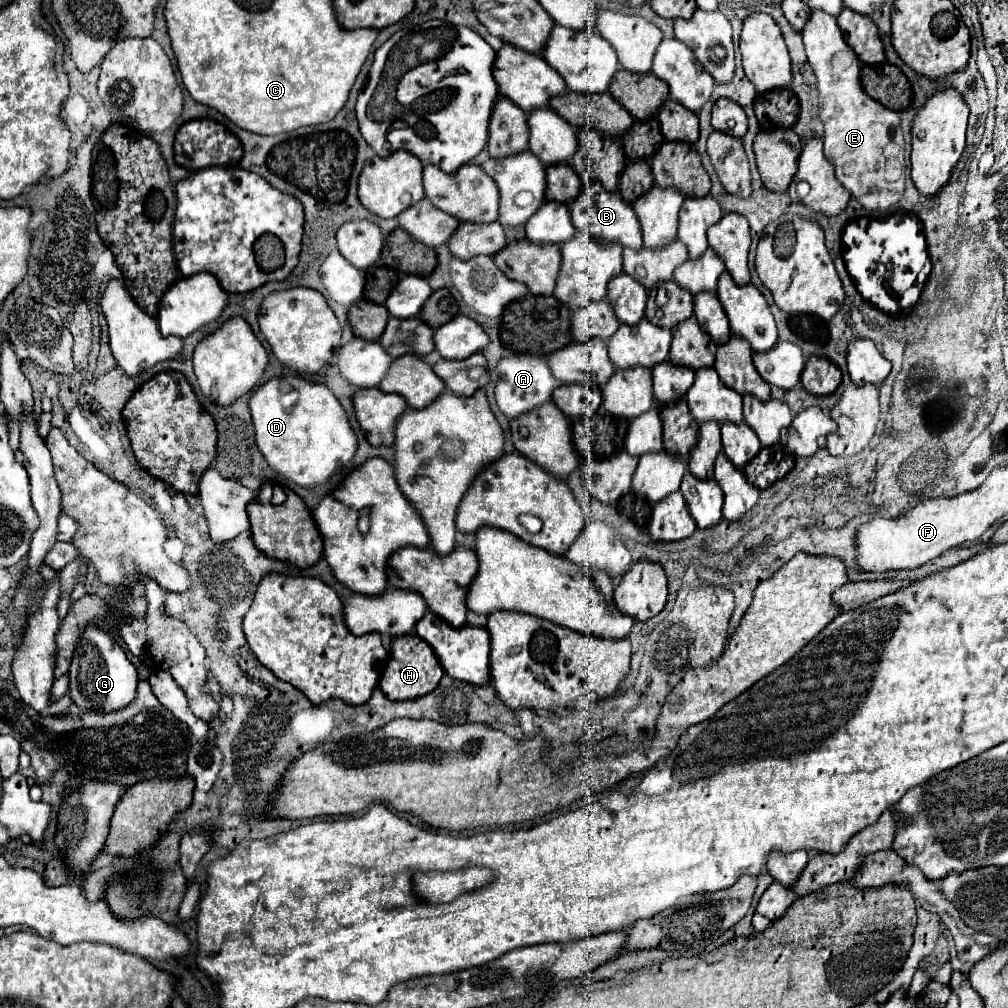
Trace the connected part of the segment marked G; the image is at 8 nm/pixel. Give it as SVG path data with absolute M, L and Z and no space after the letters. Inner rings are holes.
M97 623L85 625L81 639L77 641L71 669L69 669L69 695L81 709L123 709L135 699L137 691L137 671L127 659L125 651L113 637L113 633L103 631Z

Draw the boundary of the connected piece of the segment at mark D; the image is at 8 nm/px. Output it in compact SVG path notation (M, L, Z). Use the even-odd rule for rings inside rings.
M295 375L273 377L249 397L249 409L251 409L251 417L255 425L257 447L269 461L271 469L295 481L301 487L315 487L315 485L325 483L337 471L337 467L347 465L357 451L357 437L349 425L347 413L341 407L339 399L333 395L333 391L327 389L327 385L311 383Z

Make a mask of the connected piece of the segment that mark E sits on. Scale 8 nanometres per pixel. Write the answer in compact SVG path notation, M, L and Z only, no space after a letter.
M813 9L801 35L817 75L821 121L825 125L825 155L835 165L837 179L865 209L887 215L905 191L905 141L899 115L863 93L859 83L861 61L847 45L835 17Z

